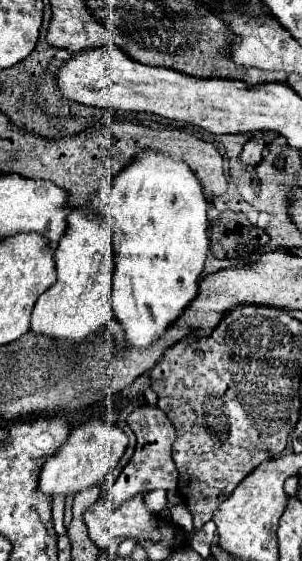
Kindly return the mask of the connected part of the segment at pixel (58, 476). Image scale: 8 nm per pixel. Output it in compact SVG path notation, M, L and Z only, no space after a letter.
M103 416L91 418L85 425L79 425L75 431L71 431L61 451L45 461L37 491L53 499L57 495L61 497L77 495L89 487L95 487L119 463L125 447L127 447L127 435L119 429L117 424L111 423Z

